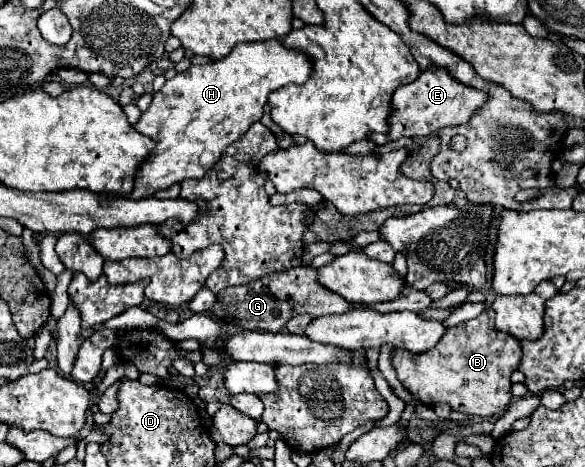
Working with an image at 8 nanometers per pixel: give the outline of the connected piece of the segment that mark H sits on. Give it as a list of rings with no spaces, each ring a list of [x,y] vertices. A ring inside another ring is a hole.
[[[281,38],[263,40],[263,42],[243,42],[237,44],[229,56],[219,62],[209,62],[205,66],[191,66],[185,72],[177,74],[175,78],[167,80],[165,86],[153,96],[149,110],[143,112],[137,124],[133,124],[139,132],[149,138],[155,138],[157,146],[153,154],[143,162],[135,176],[135,188],[131,198],[147,198],[153,196],[157,190],[165,190],[175,182],[183,182],[187,178],[203,178],[211,166],[215,166],[223,150],[231,146],[239,136],[247,132],[247,128],[263,116],[263,106],[267,104],[269,92],[285,86],[285,84],[305,84],[313,72],[311,58],[305,52],[295,48],[285,48]]]

